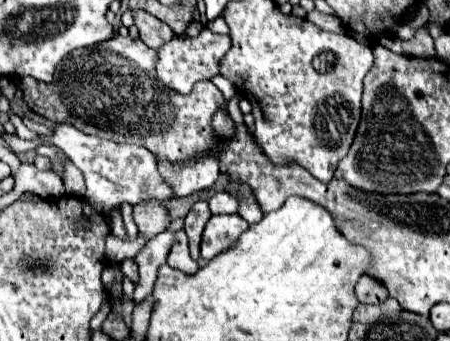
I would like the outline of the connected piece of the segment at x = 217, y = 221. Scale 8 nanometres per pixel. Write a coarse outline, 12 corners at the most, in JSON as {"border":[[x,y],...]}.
{"border":[[212,215],[202,235],[210,261],[248,229],[240,215]]}

